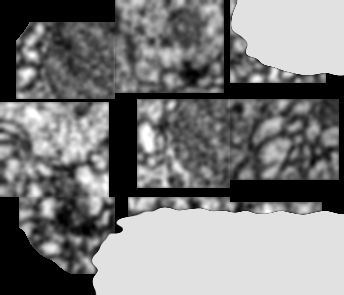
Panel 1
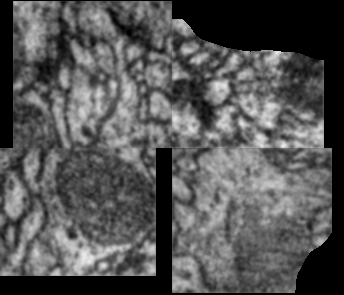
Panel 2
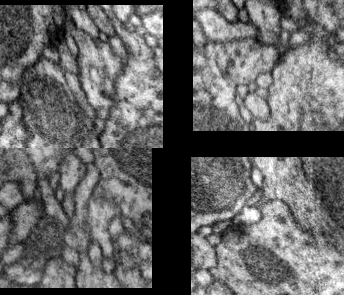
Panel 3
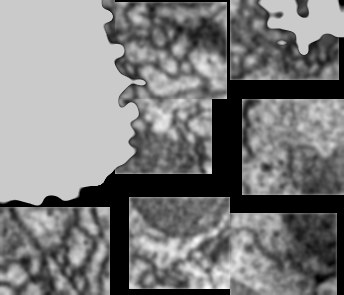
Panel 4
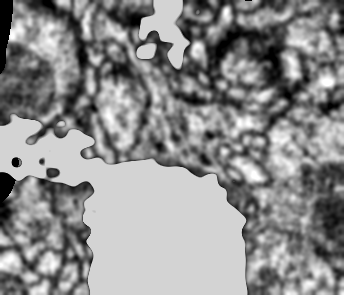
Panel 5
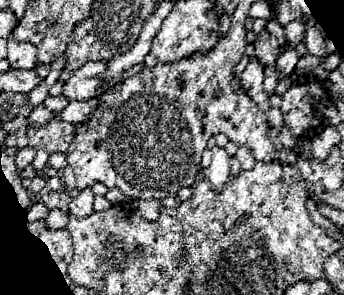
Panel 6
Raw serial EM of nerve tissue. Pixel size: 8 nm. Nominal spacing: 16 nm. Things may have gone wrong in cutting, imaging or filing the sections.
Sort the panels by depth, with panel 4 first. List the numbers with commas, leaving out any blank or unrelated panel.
4, 3, 2, 1, 6, 5

